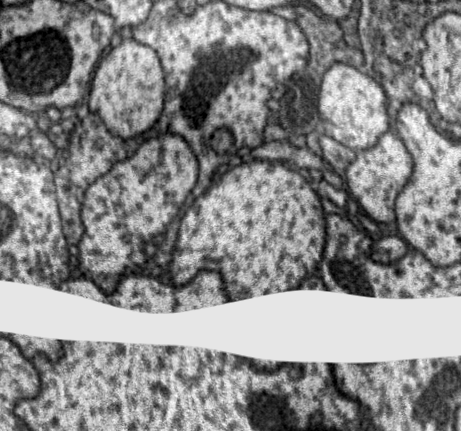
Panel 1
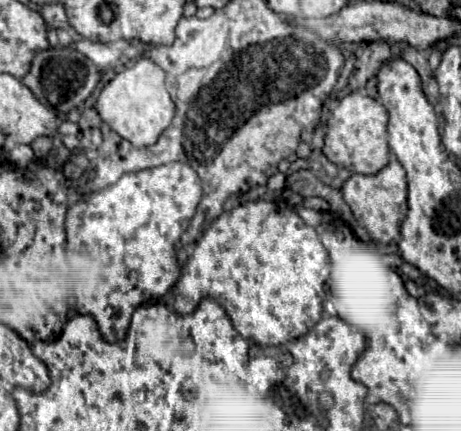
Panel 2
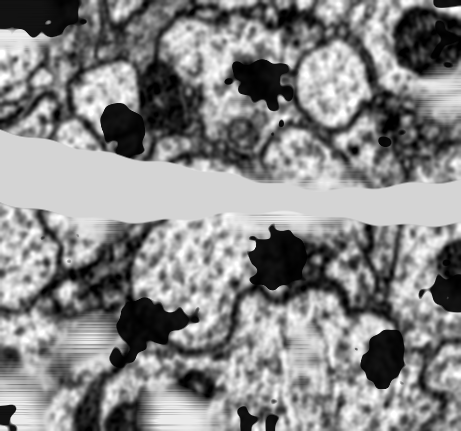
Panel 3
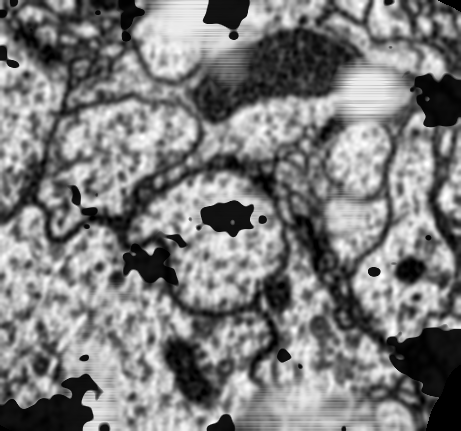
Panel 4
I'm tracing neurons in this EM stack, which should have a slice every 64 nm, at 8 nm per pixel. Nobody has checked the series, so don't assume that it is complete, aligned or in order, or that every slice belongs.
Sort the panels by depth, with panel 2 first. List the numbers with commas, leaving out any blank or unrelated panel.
2, 4, 1, 3

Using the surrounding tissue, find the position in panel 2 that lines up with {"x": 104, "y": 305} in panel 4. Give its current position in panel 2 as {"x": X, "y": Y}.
{"x": 186, "y": 376}

